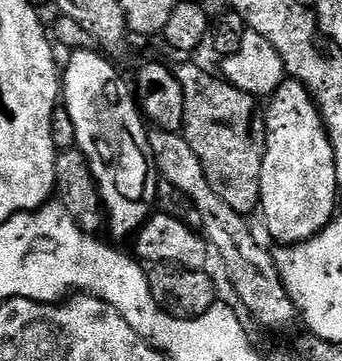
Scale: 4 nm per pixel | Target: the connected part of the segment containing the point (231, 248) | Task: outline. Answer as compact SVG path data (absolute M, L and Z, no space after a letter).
M151 129L148 134L148 153L153 165L162 175L161 181L172 184L187 203L194 205L198 218L202 221L201 233L210 243L213 253L222 257L222 266L234 285L234 294L242 301L241 309L251 314L262 326L286 326L293 318L299 317L299 310L284 288L278 275L278 266L274 263L274 254L266 251L254 239L250 226L243 215L237 214L208 184L204 168L192 152L188 140L181 133L172 130Z

